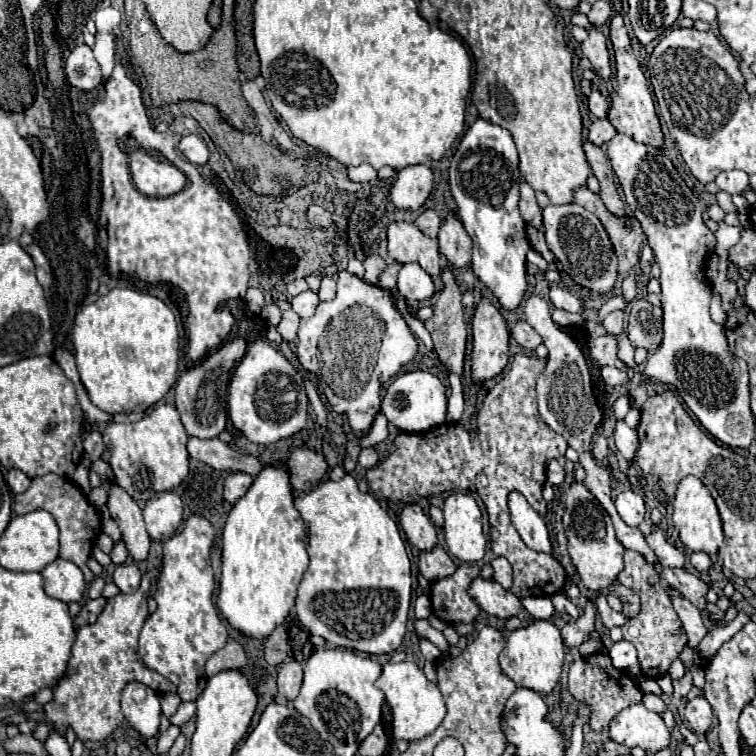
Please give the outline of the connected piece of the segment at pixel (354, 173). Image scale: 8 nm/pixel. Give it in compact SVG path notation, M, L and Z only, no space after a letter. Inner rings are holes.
M360 164L356 168L348 168L348 178L354 182L370 182L378 178L378 172L370 164Z

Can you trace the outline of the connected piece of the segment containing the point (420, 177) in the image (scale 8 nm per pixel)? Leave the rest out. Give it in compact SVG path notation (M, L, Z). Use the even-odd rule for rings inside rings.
M426 164L406 166L396 174L396 180L390 190L390 200L396 208L418 210L432 192L434 176Z

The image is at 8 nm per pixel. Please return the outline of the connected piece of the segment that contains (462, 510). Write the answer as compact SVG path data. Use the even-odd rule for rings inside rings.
M460 492L450 494L444 502L444 518L450 552L462 562L480 562L486 553L488 540L482 532L482 514L474 498Z

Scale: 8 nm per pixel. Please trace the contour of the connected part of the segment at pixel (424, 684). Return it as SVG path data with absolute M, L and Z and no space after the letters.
M386 662L382 666L382 676L376 680L376 686L386 694L386 702L392 708L392 728L395 740L412 742L420 740L436 730L436 726L446 716L446 704L436 684L428 682L422 668L414 662Z

